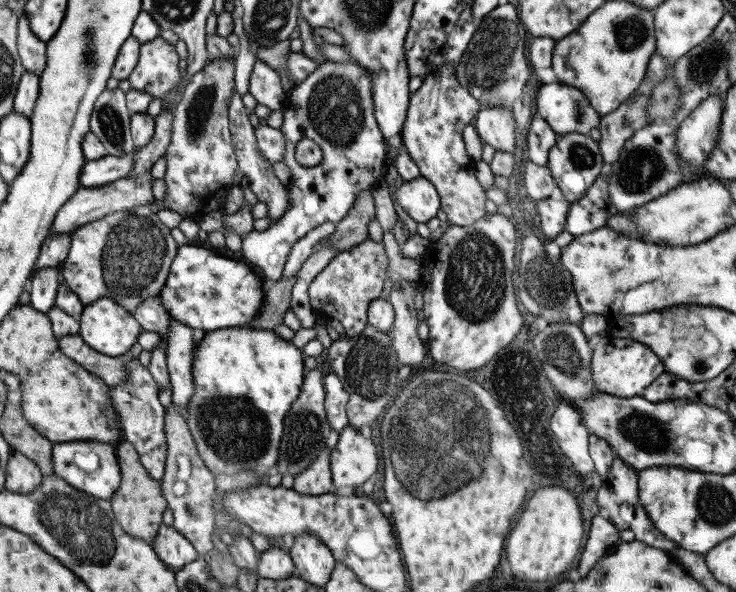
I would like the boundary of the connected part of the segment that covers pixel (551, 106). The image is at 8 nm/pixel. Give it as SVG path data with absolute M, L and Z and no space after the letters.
M555 80L537 87L535 108L535 114L558 135L589 135L589 130L598 126L599 114L591 108L586 96L579 89Z

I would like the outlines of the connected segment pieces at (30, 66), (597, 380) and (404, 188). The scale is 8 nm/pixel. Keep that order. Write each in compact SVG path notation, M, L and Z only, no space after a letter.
M24 14L16 17L16 47L24 70L39 76L44 67L46 44L32 34Z
M611 336L598 337L591 343L590 375L596 390L621 398L642 396L644 388L663 373L657 356L645 345L630 338Z
M423 176L403 182L397 190L388 193L416 223L425 224L431 217L435 217L437 210L440 209L435 187L431 182L423 179Z

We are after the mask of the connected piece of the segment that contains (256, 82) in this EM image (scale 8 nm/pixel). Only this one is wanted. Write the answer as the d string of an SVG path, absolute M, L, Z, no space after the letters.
M263 61L253 63L248 80L247 92L255 98L259 105L277 110L287 100L280 82L280 76Z

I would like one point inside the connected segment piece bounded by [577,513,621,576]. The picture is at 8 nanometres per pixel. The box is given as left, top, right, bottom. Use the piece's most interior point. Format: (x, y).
(603, 536)

